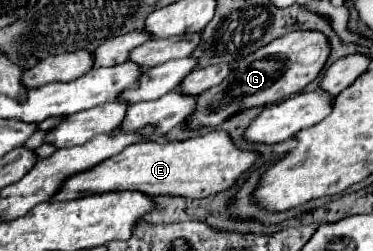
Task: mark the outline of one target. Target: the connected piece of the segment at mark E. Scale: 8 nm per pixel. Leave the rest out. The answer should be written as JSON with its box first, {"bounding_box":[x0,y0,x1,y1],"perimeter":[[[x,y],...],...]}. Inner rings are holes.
{"bounding_box":[52,130,260,200],"perimeter":[[[216,130],[182,142],[136,142],[124,148],[120,154],[106,158],[98,166],[68,178],[52,200],[72,200],[86,194],[110,190],[140,190],[150,196],[170,194],[186,198],[206,198],[232,188],[236,180],[256,164],[258,158],[260,152],[240,150],[230,134],[224,130]]]}

